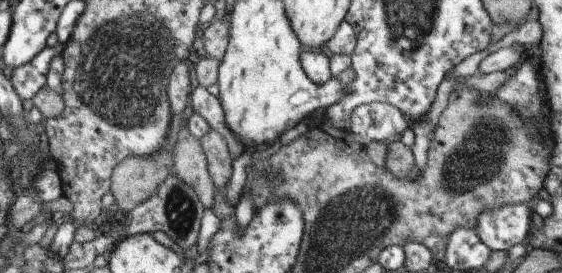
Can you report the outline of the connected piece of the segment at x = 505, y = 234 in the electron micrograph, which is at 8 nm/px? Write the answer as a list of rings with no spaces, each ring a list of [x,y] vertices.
[[[527,203],[482,209],[473,230],[490,251],[506,251],[526,239],[532,227],[531,210],[532,205]]]

